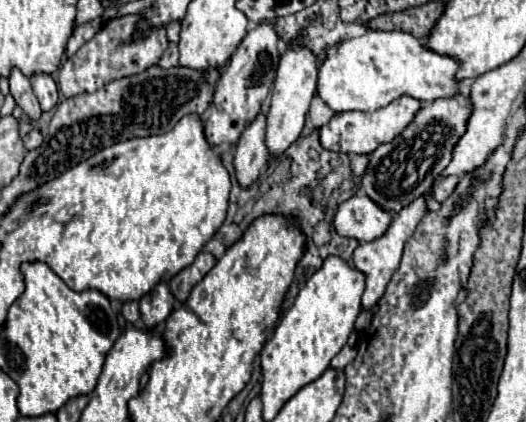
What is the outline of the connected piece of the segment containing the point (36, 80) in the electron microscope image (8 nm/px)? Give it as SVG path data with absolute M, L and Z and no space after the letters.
M37 73L37 75L31 77L31 85L33 85L33 91L35 91L43 111L49 111L51 107L55 107L55 103L57 103L57 85L55 85L51 75Z

